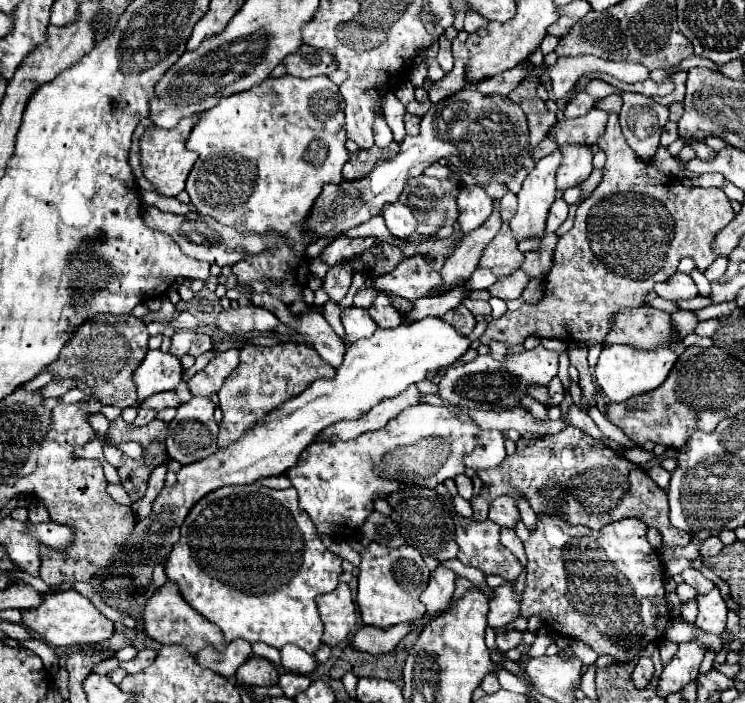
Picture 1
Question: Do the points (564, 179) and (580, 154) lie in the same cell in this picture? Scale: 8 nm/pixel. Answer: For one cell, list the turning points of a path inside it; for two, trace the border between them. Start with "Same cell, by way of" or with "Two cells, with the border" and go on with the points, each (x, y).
Same cell, by way of (579, 168)

